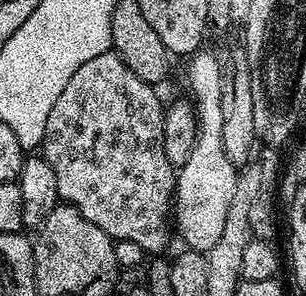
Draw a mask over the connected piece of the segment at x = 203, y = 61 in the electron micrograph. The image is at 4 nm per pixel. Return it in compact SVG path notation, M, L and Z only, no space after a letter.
M198 51L188 58L189 93L195 106L197 135L187 159L179 166L175 190L175 233L182 237L184 248L208 254L223 226L227 224L227 210L231 208L231 195L235 195L238 170L223 151L223 114L219 108L222 62L213 53Z

